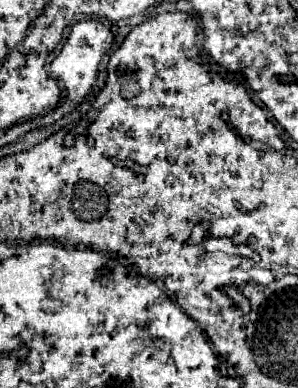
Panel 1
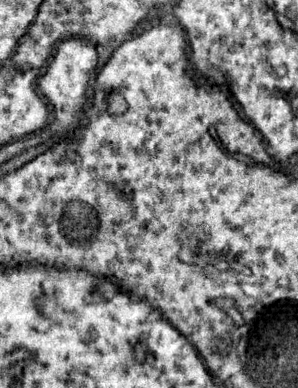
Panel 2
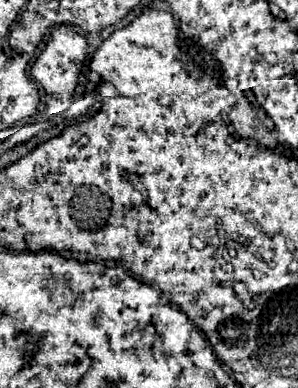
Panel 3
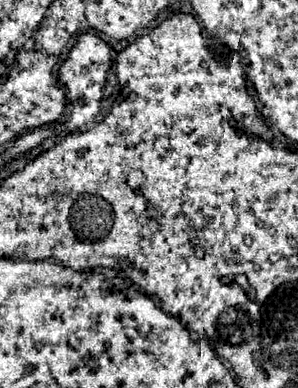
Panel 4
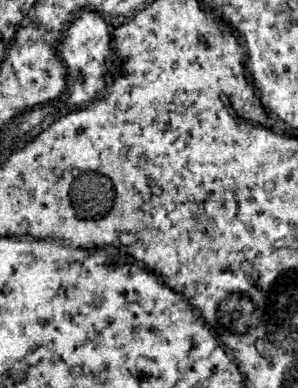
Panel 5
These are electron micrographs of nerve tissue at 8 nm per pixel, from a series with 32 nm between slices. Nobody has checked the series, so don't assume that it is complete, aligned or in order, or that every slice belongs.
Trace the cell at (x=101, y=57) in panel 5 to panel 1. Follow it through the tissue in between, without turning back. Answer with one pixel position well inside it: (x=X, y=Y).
(x=77, y=66)

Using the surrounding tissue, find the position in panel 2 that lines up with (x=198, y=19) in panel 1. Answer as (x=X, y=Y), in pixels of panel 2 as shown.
(x=183, y=34)

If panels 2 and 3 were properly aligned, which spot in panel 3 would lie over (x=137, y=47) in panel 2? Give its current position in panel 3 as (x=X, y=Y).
(x=128, y=35)

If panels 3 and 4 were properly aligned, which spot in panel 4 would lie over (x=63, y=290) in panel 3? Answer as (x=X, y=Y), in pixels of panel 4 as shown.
(x=63, y=296)

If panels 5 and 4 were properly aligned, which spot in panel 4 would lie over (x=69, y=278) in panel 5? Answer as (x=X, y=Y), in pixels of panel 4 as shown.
(x=66, y=301)

